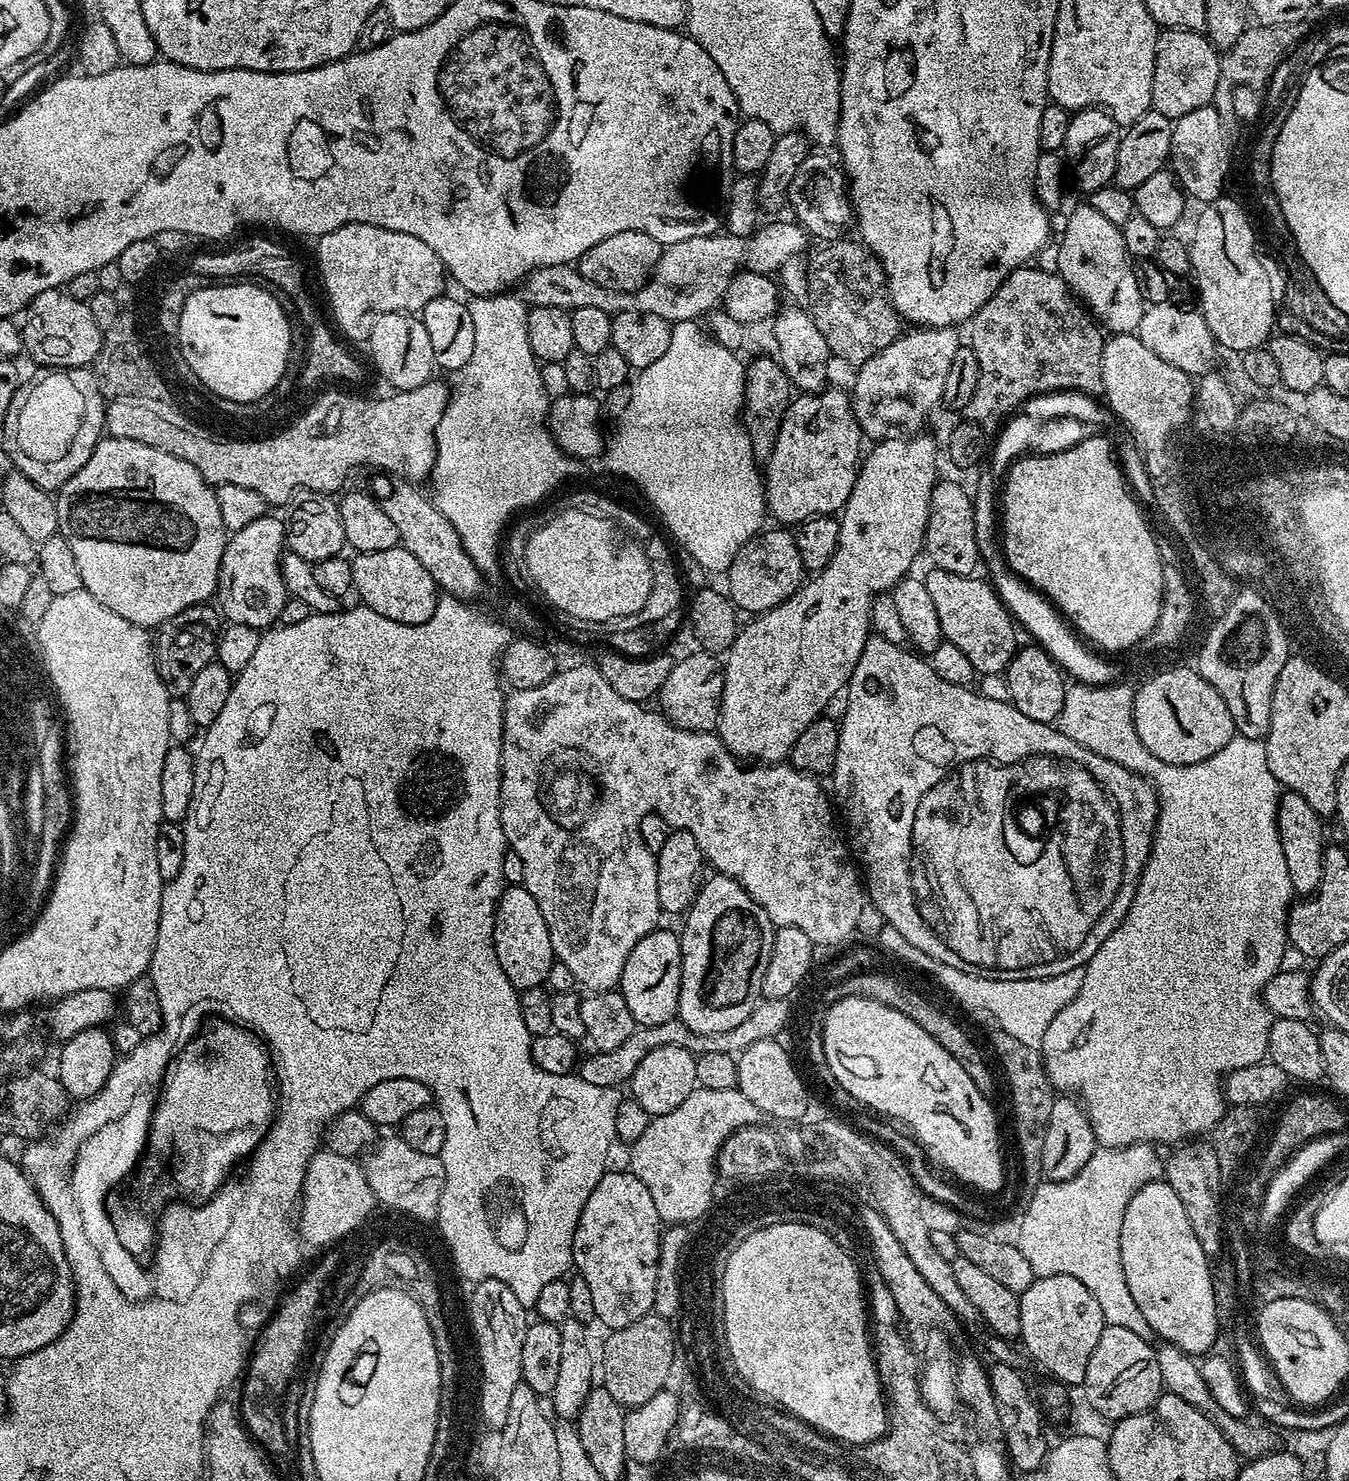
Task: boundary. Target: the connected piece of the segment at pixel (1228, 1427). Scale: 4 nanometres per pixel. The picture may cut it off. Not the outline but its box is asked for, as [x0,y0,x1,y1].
[1156,1343,1273,1458]

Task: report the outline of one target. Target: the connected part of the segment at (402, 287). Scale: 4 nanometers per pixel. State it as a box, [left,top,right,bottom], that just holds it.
[315,224,446,342]

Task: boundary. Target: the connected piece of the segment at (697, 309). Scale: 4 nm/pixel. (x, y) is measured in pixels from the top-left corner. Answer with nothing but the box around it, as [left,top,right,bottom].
[519,234,746,322]

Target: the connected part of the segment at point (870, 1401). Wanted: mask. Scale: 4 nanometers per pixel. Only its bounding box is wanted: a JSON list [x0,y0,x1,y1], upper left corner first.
[722,1228,888,1444]

